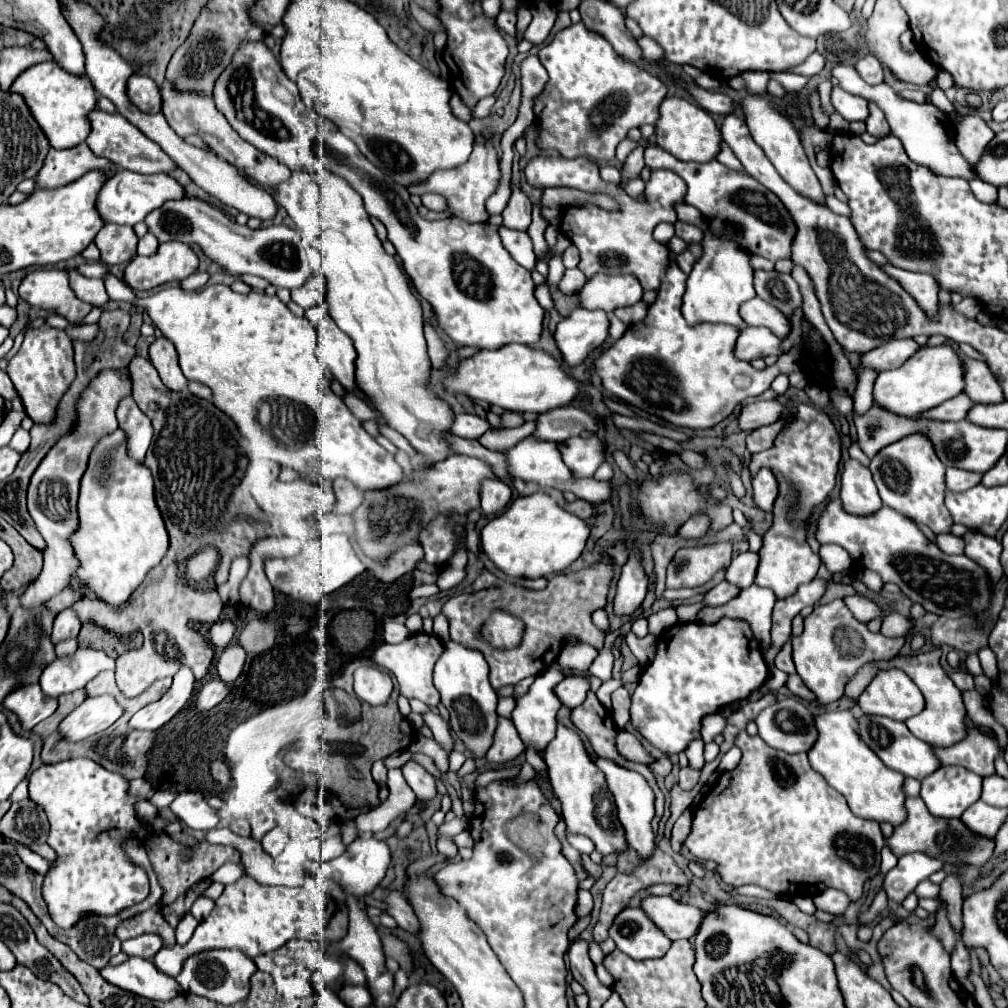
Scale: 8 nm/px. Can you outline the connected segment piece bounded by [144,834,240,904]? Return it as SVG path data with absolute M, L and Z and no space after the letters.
M160 834L160 836L154 836L146 842L146 852L148 852L148 858L158 874L158 880L160 880L160 886L164 888L164 898L166 904L170 904L172 900L176 900L180 894L184 894L192 884L212 876L222 864L226 862L240 862L240 852L234 850L232 846L220 846L220 844L208 844L208 842L200 842L196 848L192 848L194 852L194 858L190 862L184 862L180 852L184 850L184 846L180 846L178 842L174 842L168 834Z

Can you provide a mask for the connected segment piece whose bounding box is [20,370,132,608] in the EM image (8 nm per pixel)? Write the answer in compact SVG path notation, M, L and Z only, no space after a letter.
M114 370L100 372L100 376L90 382L90 388L78 400L78 428L74 428L72 434L64 436L58 444L54 444L54 448L46 454L46 458L36 468L30 480L28 512L38 524L38 530L42 532L48 548L46 552L42 552L44 554L42 574L20 596L20 604L26 604L26 608L36 608L38 604L62 592L66 586L70 586L72 576L78 570L78 558L70 544L70 534L78 530L78 522L80 522L76 512L80 478L82 478L82 472L86 470L86 460L96 440L100 440L102 436L118 428L116 408L118 408L118 402L130 394L130 386L132 386L130 380L126 380L124 374L120 372L114 372Z

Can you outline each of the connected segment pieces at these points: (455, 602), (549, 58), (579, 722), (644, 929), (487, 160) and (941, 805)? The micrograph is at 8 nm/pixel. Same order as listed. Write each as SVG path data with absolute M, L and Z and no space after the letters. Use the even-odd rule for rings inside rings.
M596 562L578 572L562 572L548 576L548 586L544 590L526 590L514 584L492 586L472 594L460 594L450 598L442 612L446 612L450 620L450 636L454 642L462 644L468 650L480 652L490 666L490 684L494 690L516 684L526 676L534 676L534 662L542 664L542 668L550 668L556 662L562 646L568 636L574 636L582 644L590 644L596 650L602 650L604 634L592 624L592 612L606 606L608 588L614 578L614 566L606 562ZM490 608L506 608L508 612L522 618L526 624L522 644L514 650L494 650L490 644L484 644L480 638L480 626L490 614Z
M572 24L570 28L560 30L550 44L546 44L538 58L542 66L548 70L550 80L544 90L534 98L534 116L540 126L536 144L540 150L556 150L564 158L584 156L594 162L612 162L614 150L620 140L626 138L630 128L638 128L642 124L654 124L658 120L658 106L666 96L666 84L660 78L654 78L650 72L642 70L634 62L626 62L618 56L612 44L600 34L590 32L584 24Z
M588 692L588 698L584 700L584 704L574 708L574 712L572 712L574 726L586 734L586 738L590 740L590 744L592 744L592 748L594 748L594 752L598 756L608 758L614 764L618 764L622 768L628 768L628 770L634 770L634 772L638 772L638 774L642 774L646 778L646 782L652 786L652 790L656 794L656 816L660 818L662 812L664 812L664 794L656 786L654 774L644 764L628 762L616 752L614 734L616 734L618 726L614 724L614 720L610 716L612 714L600 704L600 700L596 698L594 692Z
M642 908L622 910L610 928L610 938L616 942L620 952L634 960L660 958L672 946L666 934L658 930L658 926L646 916L646 912L642 912Z
M484 130L482 132L484 136L484 142L476 142L474 144L474 150L470 154L470 160L454 170L438 170L434 174L430 174L428 180L424 182L418 182L418 184L412 184L408 188L410 194L428 194L428 192L434 192L434 194L440 194L448 200L450 204L450 212L456 216L456 218L462 218L466 222L486 222L488 220L488 214L486 214L486 200L490 194L496 192L498 184L500 184L500 164L498 164L498 154L496 154L496 148L492 146L490 138L492 138L492 130Z
M942 766L922 780L920 798L932 816L960 818L962 812L980 800L982 776L962 766Z

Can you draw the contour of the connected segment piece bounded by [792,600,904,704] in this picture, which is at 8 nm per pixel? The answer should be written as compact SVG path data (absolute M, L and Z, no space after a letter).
M834 600L824 606L816 606L808 618L804 618L804 632L792 636L792 658L802 682L816 694L820 704L832 704L844 696L844 686L854 672L866 662L890 660L904 646L904 638L886 638L872 634L866 624L858 622L846 608L844 600Z

